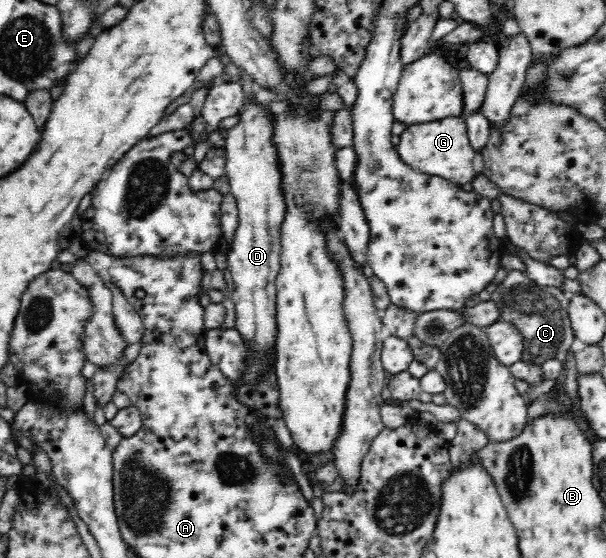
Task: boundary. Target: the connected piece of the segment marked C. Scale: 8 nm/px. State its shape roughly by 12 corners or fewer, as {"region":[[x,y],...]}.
{"region":[[511,270],[489,300],[523,342],[520,361],[566,356],[573,295]]}

